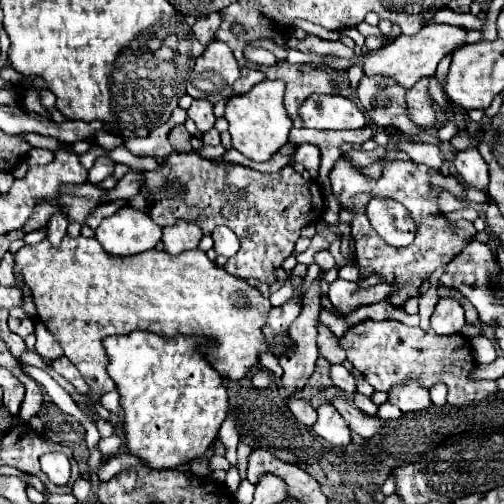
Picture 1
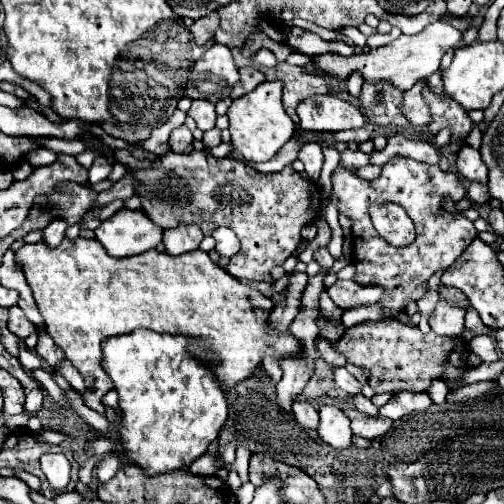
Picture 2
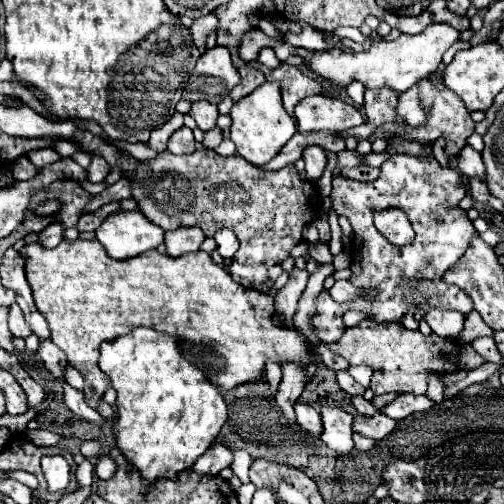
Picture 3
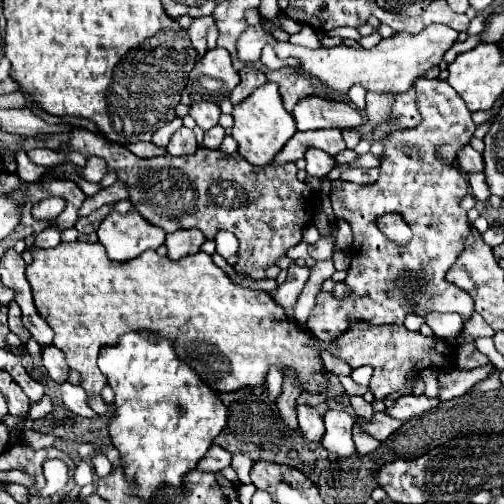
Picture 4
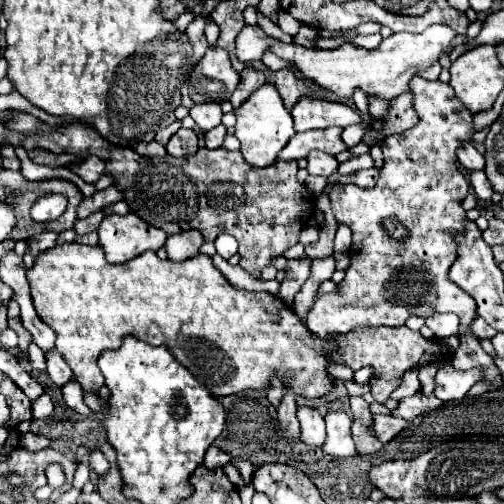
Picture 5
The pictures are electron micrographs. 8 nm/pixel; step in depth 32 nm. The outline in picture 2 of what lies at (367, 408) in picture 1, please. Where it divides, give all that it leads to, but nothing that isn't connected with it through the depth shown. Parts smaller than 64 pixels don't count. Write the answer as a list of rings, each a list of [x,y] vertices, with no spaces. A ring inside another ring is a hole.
[[[356,394],[356,396],[352,398],[352,402],[354,402],[356,410],[362,412],[362,414],[366,414],[366,416],[376,416],[376,414],[378,414],[378,408],[376,408],[366,396],[362,396],[362,394]]]

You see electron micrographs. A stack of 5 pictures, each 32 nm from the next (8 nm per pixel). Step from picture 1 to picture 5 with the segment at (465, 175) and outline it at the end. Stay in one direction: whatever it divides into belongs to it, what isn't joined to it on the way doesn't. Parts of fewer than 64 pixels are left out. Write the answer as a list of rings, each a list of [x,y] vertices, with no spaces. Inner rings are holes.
[[[470,140],[462,142],[458,148],[458,162],[462,168],[466,168],[468,172],[472,170],[482,170],[484,168],[484,156],[474,148],[474,144]]]

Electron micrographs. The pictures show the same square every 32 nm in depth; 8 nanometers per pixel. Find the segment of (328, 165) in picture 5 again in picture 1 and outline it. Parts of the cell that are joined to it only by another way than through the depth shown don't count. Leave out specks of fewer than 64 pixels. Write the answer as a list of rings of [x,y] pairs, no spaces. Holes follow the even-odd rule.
[[[300,144],[294,156],[296,162],[302,162],[304,168],[310,172],[312,180],[318,178],[318,170],[320,170],[320,150],[316,144]]]

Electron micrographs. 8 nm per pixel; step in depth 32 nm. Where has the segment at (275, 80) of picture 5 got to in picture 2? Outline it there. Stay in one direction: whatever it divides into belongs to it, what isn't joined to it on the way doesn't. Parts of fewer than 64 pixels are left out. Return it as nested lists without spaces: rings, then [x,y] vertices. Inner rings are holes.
[[[280,64],[276,68],[260,68],[266,74],[266,80],[280,80],[284,84],[284,110],[288,116],[298,124],[296,120],[296,106],[314,94],[328,94],[326,76],[320,74],[308,74],[300,66]]]

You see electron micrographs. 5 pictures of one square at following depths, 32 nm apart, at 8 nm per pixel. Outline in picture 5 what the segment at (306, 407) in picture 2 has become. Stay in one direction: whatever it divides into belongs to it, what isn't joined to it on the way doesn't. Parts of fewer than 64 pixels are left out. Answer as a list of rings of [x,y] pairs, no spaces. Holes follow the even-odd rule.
[[[298,408],[298,420],[302,428],[302,442],[312,448],[322,448],[326,442],[326,426],[324,418],[316,408]]]

